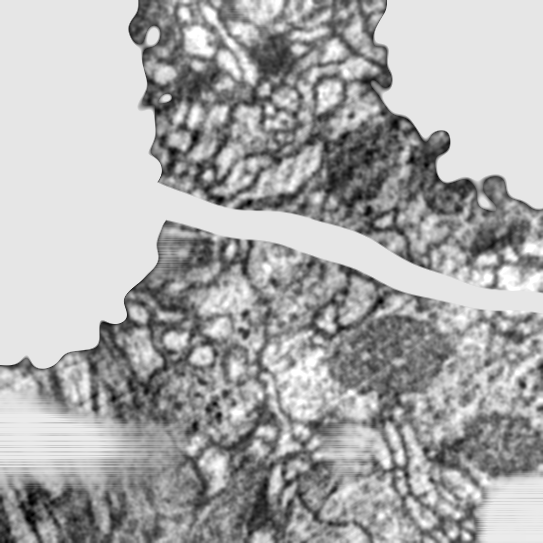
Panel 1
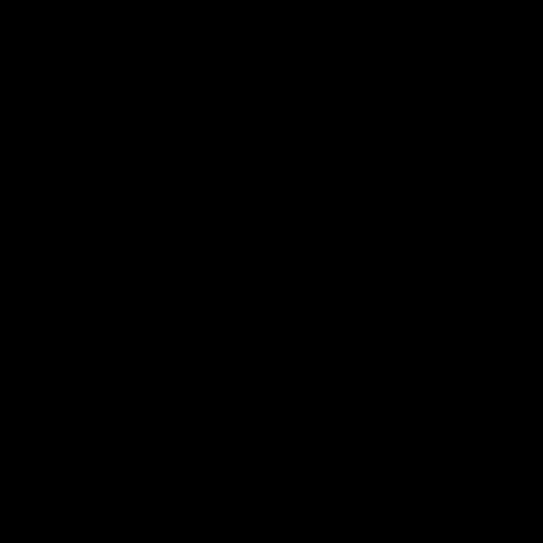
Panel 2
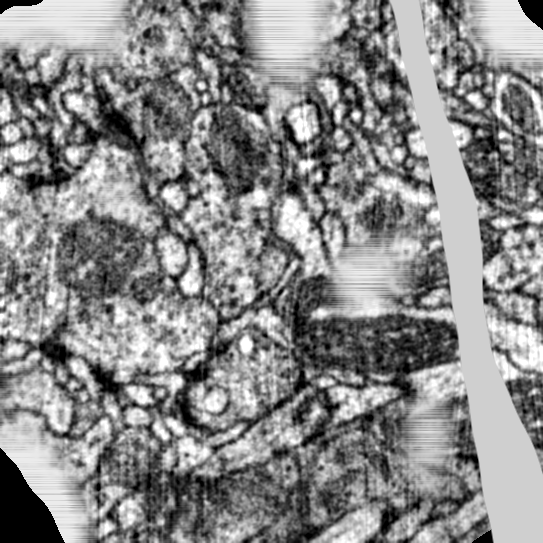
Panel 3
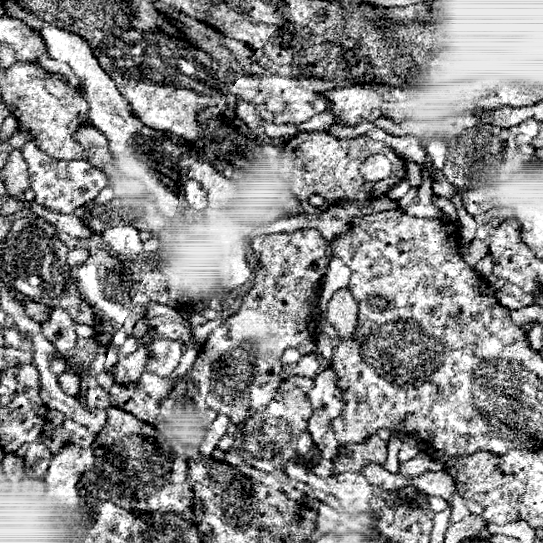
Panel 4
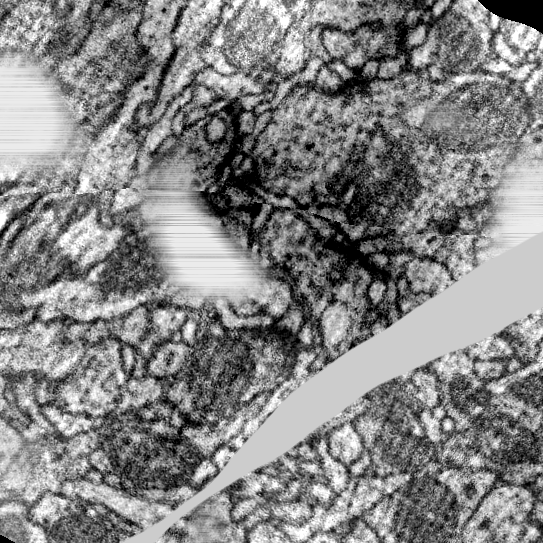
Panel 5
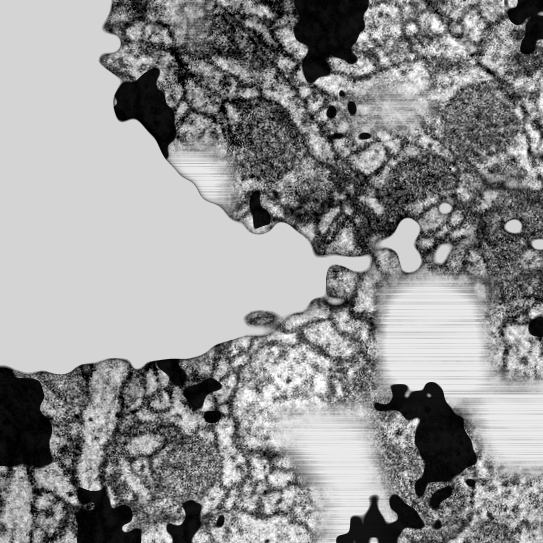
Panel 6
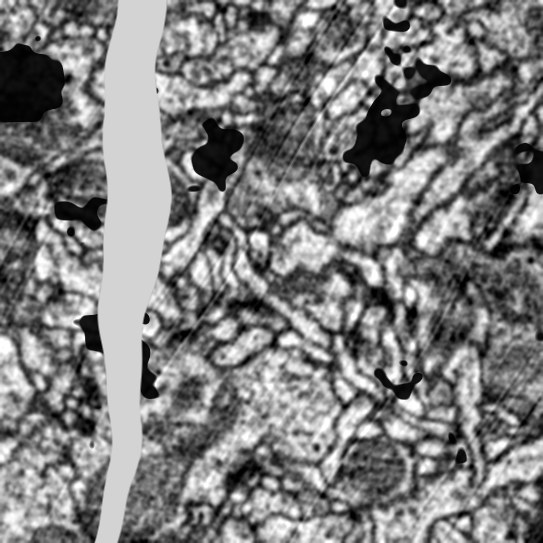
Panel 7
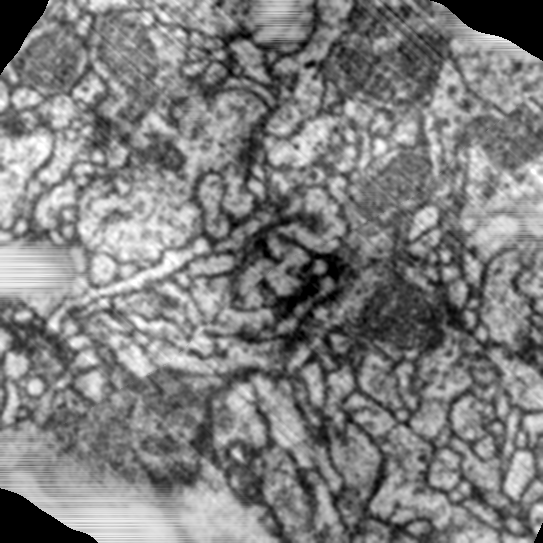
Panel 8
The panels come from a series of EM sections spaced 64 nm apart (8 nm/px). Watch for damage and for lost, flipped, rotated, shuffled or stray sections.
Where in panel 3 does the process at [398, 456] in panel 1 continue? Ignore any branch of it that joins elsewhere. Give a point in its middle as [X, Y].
[18, 350]

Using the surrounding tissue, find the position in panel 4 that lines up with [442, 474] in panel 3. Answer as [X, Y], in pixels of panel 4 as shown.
[197, 24]

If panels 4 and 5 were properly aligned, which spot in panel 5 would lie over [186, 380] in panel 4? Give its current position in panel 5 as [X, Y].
[376, 438]

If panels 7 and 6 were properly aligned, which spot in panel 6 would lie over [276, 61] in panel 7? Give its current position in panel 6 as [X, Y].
[278, 59]

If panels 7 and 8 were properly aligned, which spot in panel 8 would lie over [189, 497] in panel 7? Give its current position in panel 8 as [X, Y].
[105, 89]

